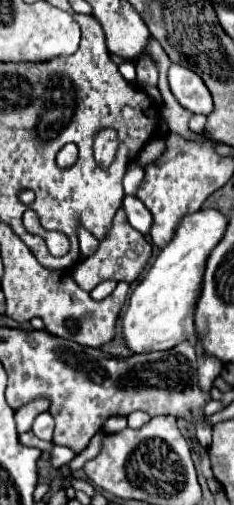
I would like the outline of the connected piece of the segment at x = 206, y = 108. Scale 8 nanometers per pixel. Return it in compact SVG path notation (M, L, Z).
M172 64L168 70L168 82L172 94L186 110L204 116L212 112L212 96L198 74L190 72L180 64Z

